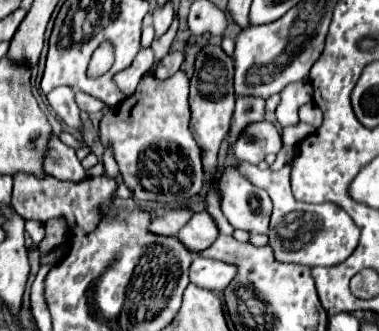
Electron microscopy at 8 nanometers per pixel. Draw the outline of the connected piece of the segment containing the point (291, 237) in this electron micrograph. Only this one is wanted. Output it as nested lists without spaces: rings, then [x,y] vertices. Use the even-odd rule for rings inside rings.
[[[242,162],[242,172],[248,180],[260,188],[264,188],[274,204],[272,218],[270,218],[270,246],[274,256],[280,262],[294,262],[304,266],[334,266],[344,262],[358,246],[360,228],[350,220],[350,216],[334,204],[302,204],[294,200],[290,192],[290,164],[282,170],[260,170],[248,162]]]

